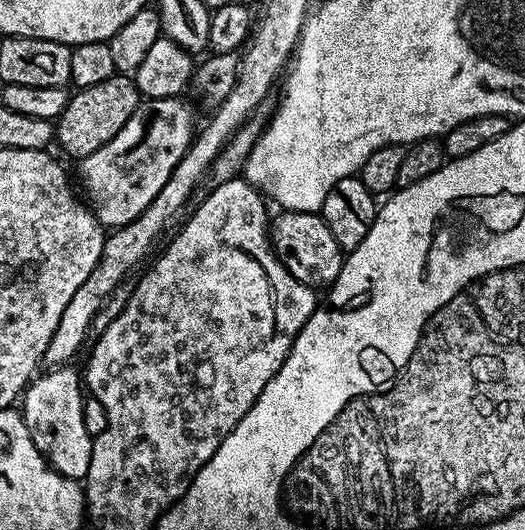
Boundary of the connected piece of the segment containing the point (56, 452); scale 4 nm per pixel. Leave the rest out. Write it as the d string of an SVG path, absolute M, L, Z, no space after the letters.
M58 366L47 370L44 375L42 373L37 376L25 388L22 396L22 414L31 440L43 453L49 466L63 476L80 481L87 478L90 469L94 437L86 431L86 423L82 418L85 400L82 381L79 372L75 372L72 367Z

